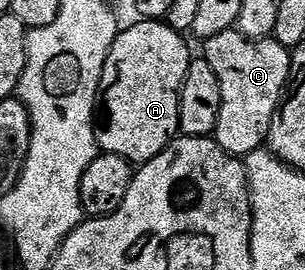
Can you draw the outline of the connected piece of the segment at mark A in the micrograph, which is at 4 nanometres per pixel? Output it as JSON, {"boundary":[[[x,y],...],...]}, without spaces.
{"boundary":[[[137,19],[137,24],[125,27],[116,35],[114,46],[110,46],[110,54],[106,58],[106,66],[102,70],[102,78],[100,79],[100,90],[96,98],[96,115],[94,123],[96,126],[96,142],[100,152],[109,152],[110,154],[118,154],[122,158],[131,160],[133,165],[139,166],[153,160],[158,154],[162,154],[164,149],[177,139],[180,132],[180,91],[182,90],[182,82],[186,78],[186,70],[194,59],[194,53],[188,49],[188,44],[181,33],[174,31],[164,20],[145,20]]]}

